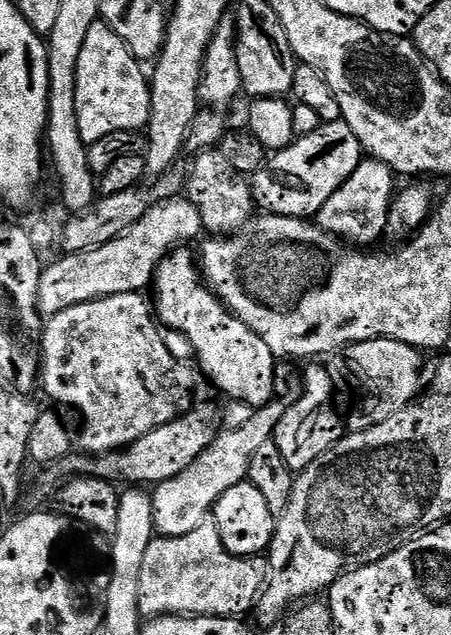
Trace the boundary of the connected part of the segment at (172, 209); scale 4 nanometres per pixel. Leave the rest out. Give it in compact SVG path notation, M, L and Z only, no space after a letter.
M183 196L171 197L169 201L160 201L150 211L146 211L146 215L142 215L142 219L138 223L134 223L134 227L130 227L122 235L110 239L110 243L97 249L88 249L85 253L69 253L61 256L61 261L54 262L44 274L41 272L38 277L40 286L34 298L35 308L41 318L47 319L78 303L86 303L99 297L147 290L147 285L149 288L153 284L161 259L168 256L173 249L192 243L188 241L194 240L203 229L204 224L198 211Z

